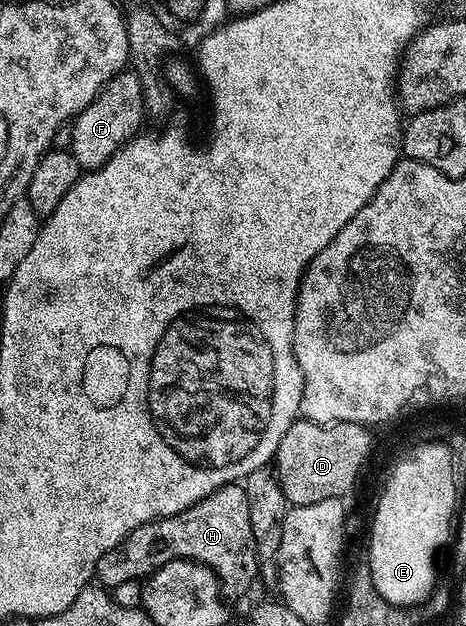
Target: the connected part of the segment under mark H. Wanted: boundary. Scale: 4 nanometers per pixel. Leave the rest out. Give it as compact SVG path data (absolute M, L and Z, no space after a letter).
M243 484L223 485L206 499L194 503L186 511L138 527L118 547L106 551L98 559L95 580L116 591L119 585L139 582L171 561L196 561L213 571L228 569L240 561L240 577L219 578L220 592L225 598L240 597L258 577L254 539L250 535L250 507Z

